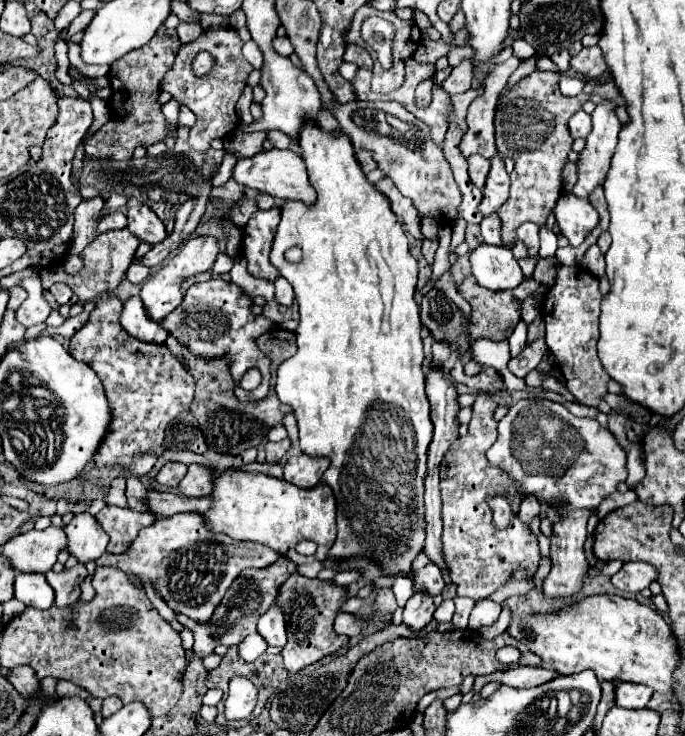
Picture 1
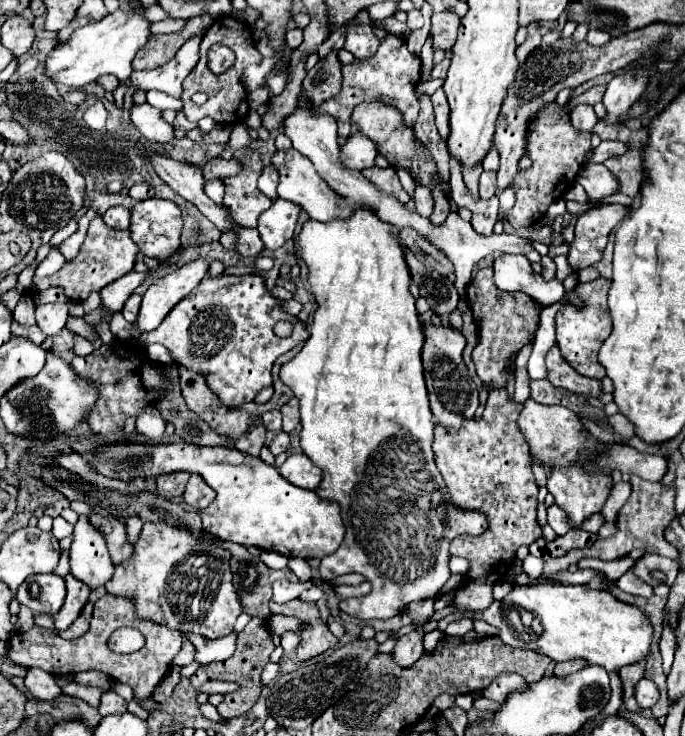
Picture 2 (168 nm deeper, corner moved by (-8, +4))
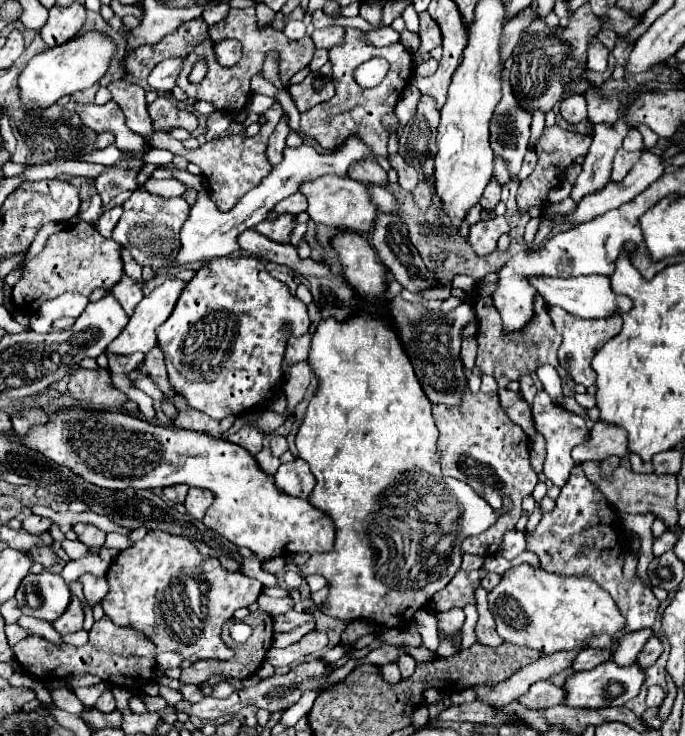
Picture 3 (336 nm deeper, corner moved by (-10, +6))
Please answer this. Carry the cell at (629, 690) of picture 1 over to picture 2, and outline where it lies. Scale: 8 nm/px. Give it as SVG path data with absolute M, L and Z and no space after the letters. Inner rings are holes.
M643 678L635 688L635 698L641 708L651 708L659 700L659 690L651 680Z

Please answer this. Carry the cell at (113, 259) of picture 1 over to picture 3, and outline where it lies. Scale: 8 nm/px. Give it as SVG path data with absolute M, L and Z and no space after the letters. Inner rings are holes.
M79 222L57 234L53 234L43 252L37 254L23 268L23 278L13 288L13 302L21 312L37 312L39 304L51 300L63 292L79 292L89 296L95 288L111 290L123 278L123 258L121 244L113 238L103 238L95 226Z

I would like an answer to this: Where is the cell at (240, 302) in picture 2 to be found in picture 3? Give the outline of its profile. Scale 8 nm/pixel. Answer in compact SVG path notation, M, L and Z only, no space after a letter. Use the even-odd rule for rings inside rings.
M222 257L211 260L209 266L201 268L195 278L187 282L171 318L157 330L157 346L165 354L171 384L189 400L189 406L215 420L223 420L229 414L247 412L251 406L265 406L281 390L281 362L287 346L287 336L281 332L283 322L291 322L293 336L305 336L311 326L307 306L299 302L283 282L273 278L261 260Z

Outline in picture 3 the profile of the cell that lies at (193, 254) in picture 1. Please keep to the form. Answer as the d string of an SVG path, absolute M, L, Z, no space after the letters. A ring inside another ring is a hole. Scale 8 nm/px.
M167 278L161 286L157 286L151 294L143 296L143 300L135 306L133 316L129 318L129 324L125 326L125 330L111 342L111 346L107 346L107 352L113 354L133 354L133 352L142 352L147 354L153 346L157 344L157 334L155 330L171 316L171 310L175 308L175 302L179 300L181 292L185 288L185 280L181 278Z

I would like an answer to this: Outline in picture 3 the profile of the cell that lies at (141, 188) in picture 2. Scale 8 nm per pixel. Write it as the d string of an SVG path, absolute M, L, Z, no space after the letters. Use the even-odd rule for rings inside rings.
M149 178L145 182L145 190L151 192L151 194L155 194L155 196L173 198L173 196L181 196L183 190L185 190L185 186L179 180L175 180L175 178L171 178L171 180L155 180L155 178Z

